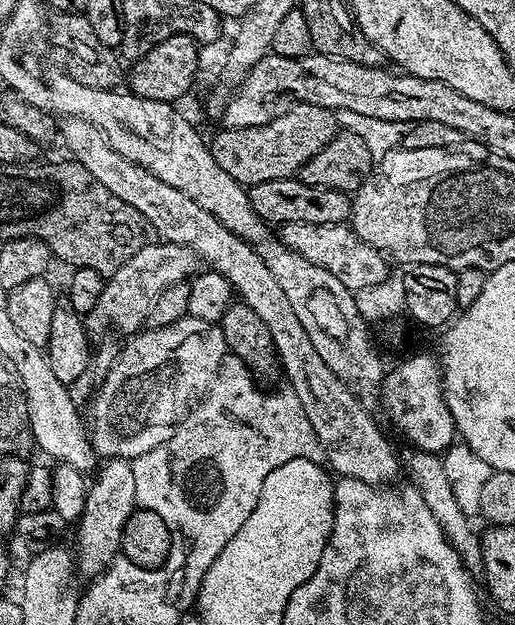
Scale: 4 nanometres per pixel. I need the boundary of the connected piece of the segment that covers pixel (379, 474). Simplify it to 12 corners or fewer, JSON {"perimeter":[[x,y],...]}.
{"perimeter":[[79,117],[70,156],[189,247],[257,311],[339,477],[380,487],[399,461],[333,375],[258,251],[115,151]]}

